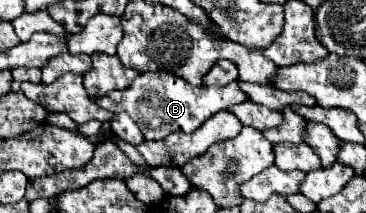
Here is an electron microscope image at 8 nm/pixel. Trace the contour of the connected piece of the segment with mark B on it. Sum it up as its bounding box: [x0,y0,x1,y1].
[96,71,248,141]

